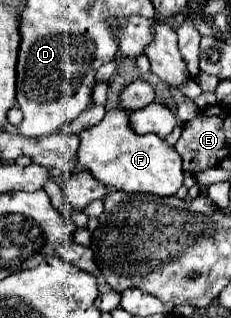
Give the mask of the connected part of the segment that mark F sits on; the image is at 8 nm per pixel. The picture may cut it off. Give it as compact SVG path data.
M112 108L100 124L80 132L78 162L82 168L106 186L122 192L150 192L158 196L172 196L182 186L184 170L182 158L162 138L136 134L130 126L130 110Z

